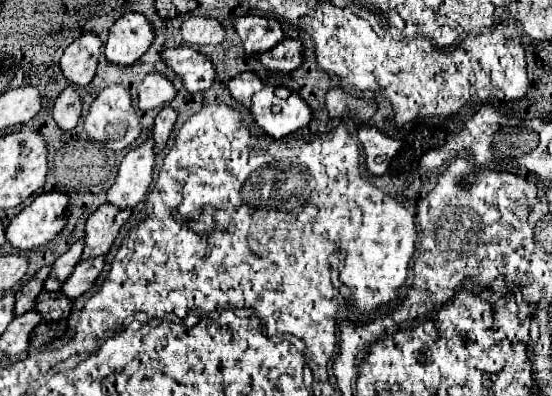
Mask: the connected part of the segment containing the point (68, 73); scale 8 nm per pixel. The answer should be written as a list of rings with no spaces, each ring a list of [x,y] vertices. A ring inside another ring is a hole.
[[[81,35],[75,39],[61,57],[61,71],[63,75],[77,87],[85,87],[97,69],[101,41],[97,35]]]

